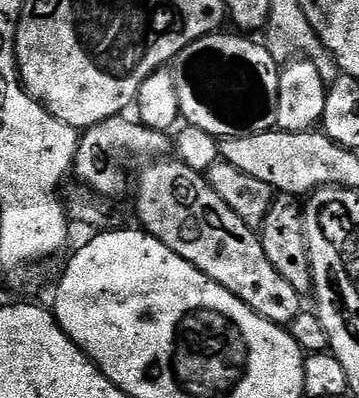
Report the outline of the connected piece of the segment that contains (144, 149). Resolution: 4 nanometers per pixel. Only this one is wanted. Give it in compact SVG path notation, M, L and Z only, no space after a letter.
M127 116L111 117L102 123L92 125L90 128L83 130L80 146L78 147L78 155L76 156L76 164L74 166L74 177L77 177L79 184L85 190L91 191L95 196L101 199L112 199L108 197L120 197L128 189L128 169L124 164L131 157L148 157L144 159L164 159L169 156L170 137L167 132L159 129L148 129L145 125L140 124L139 120L132 119L127 121Z

